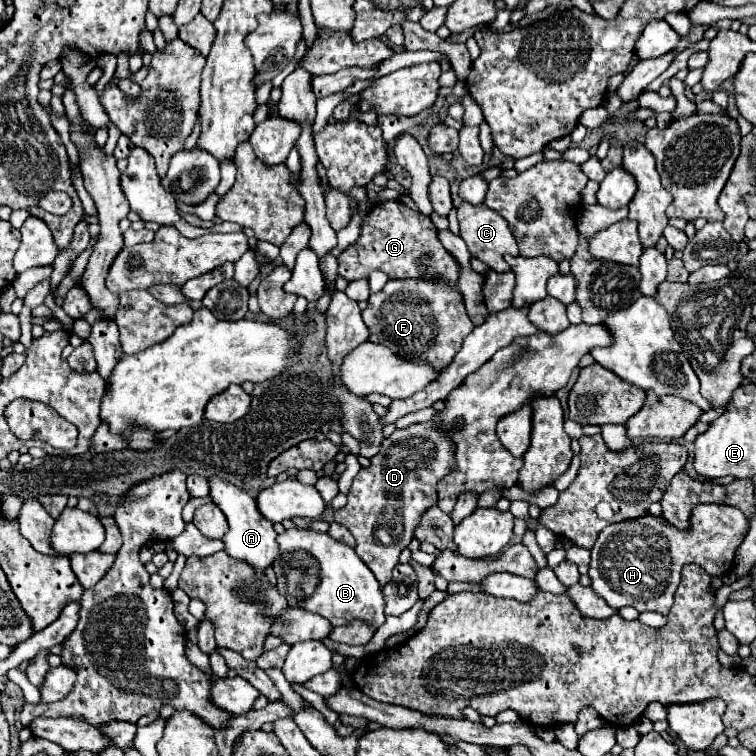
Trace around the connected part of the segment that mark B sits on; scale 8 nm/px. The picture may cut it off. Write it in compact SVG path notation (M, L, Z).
M288 529L278 535L278 545L280 555L274 561L278 591L292 607L306 607L306 611L326 617L332 625L348 625L352 619L360 619L378 629L384 623L382 587L352 547L332 539L328 533L308 529Z

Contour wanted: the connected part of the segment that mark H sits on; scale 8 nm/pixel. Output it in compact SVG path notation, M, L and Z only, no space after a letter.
M700 503L690 515L690 527L678 529L662 517L644 515L638 519L608 525L600 531L590 561L592 589L614 609L634 605L638 611L668 615L680 583L680 569L686 563L700 565L710 577L722 577L734 565L734 555L748 533L748 519L738 507Z

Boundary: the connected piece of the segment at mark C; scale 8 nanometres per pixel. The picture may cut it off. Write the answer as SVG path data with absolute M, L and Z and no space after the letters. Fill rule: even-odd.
M462 203L458 207L458 221L460 221L460 237L466 241L468 251L474 259L484 261L492 271L496 273L504 273L510 271L510 265L504 261L504 255L518 255L518 247L516 247L516 239L512 235L512 231L508 229L508 223L504 217L500 217L496 211L488 209L486 205L468 205Z

